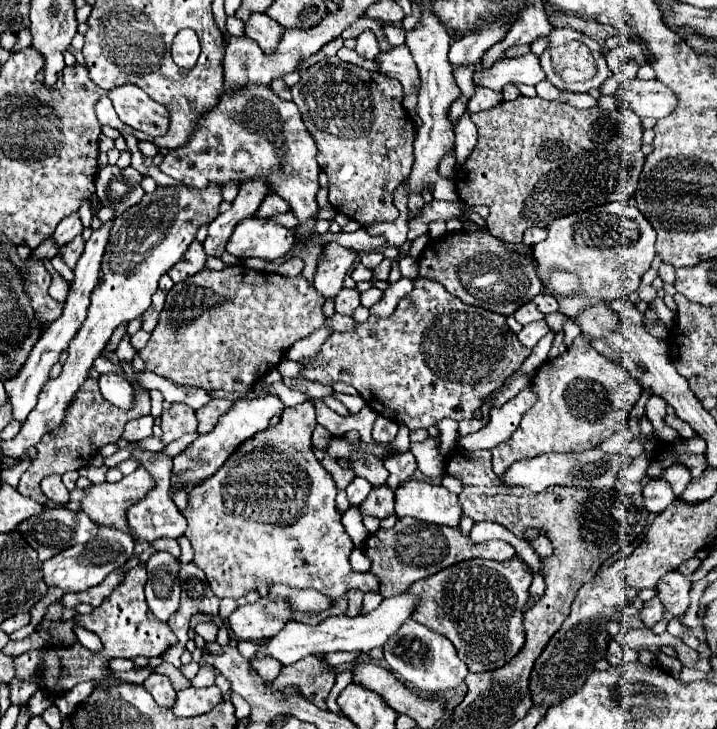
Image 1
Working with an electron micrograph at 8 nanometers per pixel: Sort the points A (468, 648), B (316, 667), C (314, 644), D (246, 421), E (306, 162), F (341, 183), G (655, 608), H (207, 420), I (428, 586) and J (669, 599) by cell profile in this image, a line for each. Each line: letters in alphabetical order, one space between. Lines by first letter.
A I
B
C
D
E
F
G
H
J

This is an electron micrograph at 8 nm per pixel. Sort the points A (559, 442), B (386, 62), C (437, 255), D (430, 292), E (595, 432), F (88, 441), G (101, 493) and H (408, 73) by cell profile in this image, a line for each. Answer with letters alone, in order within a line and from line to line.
A E
B H
C
D
F
G

